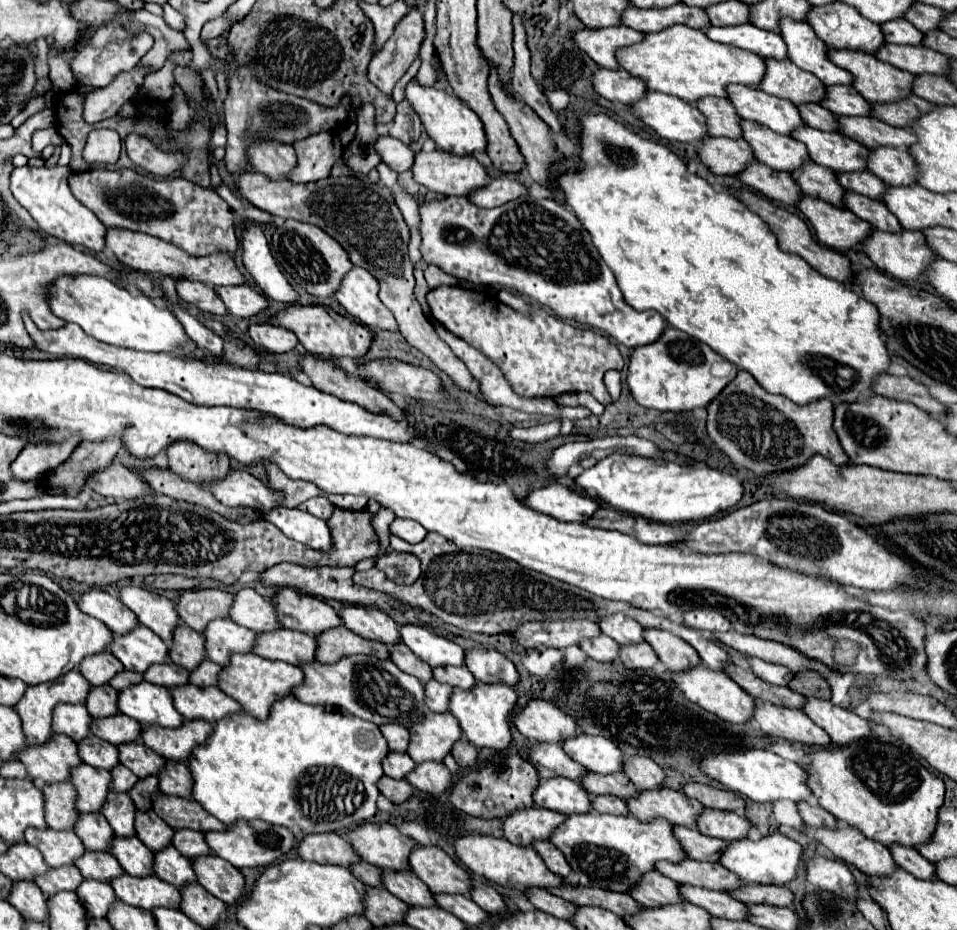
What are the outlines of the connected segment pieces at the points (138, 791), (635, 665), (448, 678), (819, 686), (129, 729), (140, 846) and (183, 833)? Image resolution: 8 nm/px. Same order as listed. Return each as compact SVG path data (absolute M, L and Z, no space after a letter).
M147 776L145 780L139 780L131 790L129 796L133 798L137 810L151 810L151 798L153 794L159 792L159 778L157 776Z
M641 642L637 646L621 646L621 656L623 664L631 670L651 670L659 664L657 654L647 642Z
M449 666L449 668L435 668L433 670L433 678L437 682L445 682L449 686L457 686L457 688L473 688L475 684L475 678L473 674L463 666L463 668L457 668L457 666Z
M811 670L799 672L789 682L789 688L793 688L793 692L803 694L805 698L819 698L819 700L829 700L831 698L829 684L817 672L811 672Z
M117 714L109 718L93 718L91 722L91 732L113 746L135 742L141 736L141 730L143 730L141 724L137 724L137 720L125 714Z
M133 836L133 838L115 838L111 844L111 854L119 860L123 870L131 876L145 878L153 876L153 860L155 854L145 848L145 844Z
M175 830L173 846L187 858L199 858L199 856L211 854L211 848L205 842L205 836L193 830Z

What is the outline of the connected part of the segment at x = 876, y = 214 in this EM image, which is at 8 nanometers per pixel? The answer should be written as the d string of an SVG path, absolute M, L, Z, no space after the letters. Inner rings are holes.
M845 192L845 208L857 214L861 220L869 222L875 230L883 232L901 232L899 220L889 212L889 208L881 200L871 200L861 194Z

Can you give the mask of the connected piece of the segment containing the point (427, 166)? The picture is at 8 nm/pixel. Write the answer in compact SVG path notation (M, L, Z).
M443 150L417 152L411 174L413 174L415 182L423 184L427 190L437 192L441 196L465 196L471 190L485 186L485 182L487 182L485 168L473 156L455 156L455 154L449 154Z

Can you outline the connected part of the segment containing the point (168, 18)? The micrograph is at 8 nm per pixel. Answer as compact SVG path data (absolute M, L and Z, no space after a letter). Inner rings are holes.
M168 3L162 5L162 8L163 20L165 20L171 28L181 28L181 20L179 20L181 16L179 16L179 14L177 14L177 12L175 12Z

